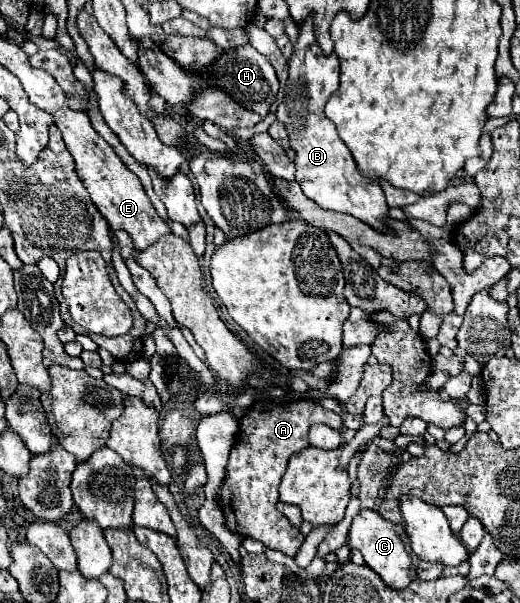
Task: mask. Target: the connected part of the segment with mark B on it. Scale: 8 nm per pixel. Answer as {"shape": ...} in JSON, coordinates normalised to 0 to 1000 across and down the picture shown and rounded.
{"shape":[[[590,28],[575,41],[563,91],[556,98],[556,134],[548,141],[548,167],[533,181],[533,197],[548,204],[556,217],[560,244],[571,250],[567,260],[567,300],[579,307],[590,327],[598,327],[621,347],[671,353],[713,376],[740,383],[744,337],[729,303],[710,300],[679,267],[671,244],[652,227],[644,207],[625,194],[625,167],[648,151],[652,141],[652,101],[648,91],[625,91],[606,68],[602,32]]]}

